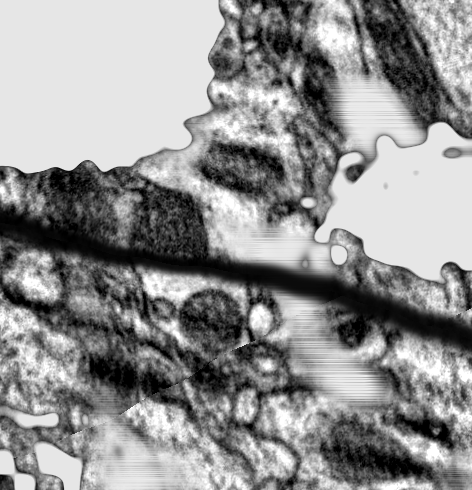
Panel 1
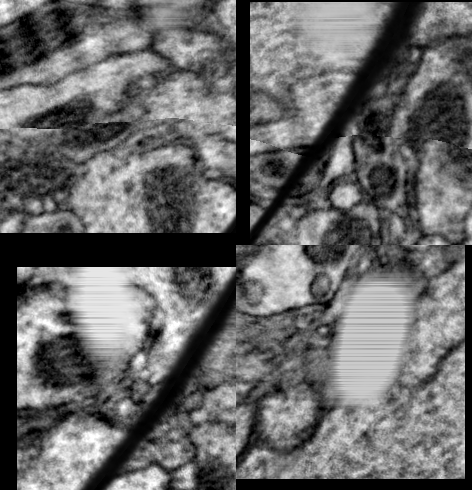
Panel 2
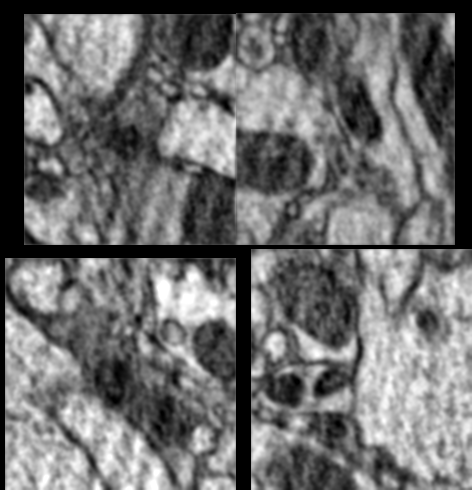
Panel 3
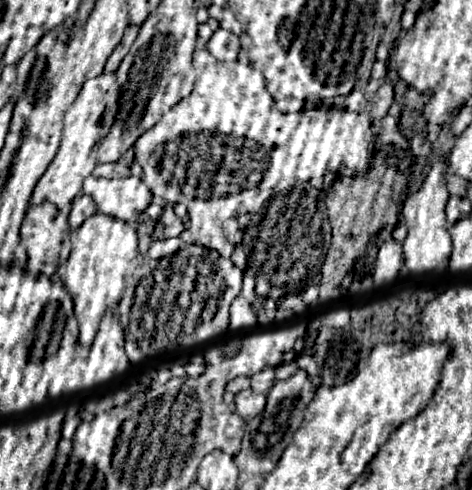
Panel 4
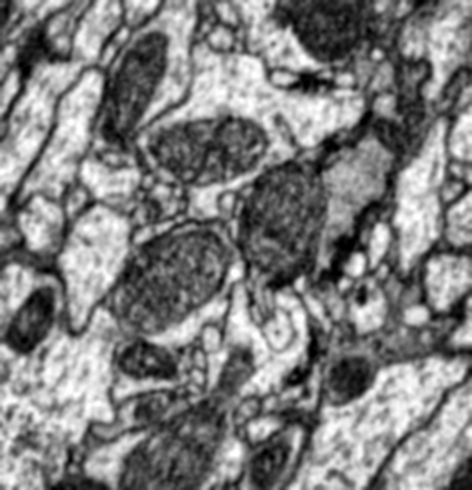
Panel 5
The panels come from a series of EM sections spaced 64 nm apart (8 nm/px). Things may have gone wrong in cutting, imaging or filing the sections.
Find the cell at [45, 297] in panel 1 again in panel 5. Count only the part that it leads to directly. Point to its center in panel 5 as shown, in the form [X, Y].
[447, 276]

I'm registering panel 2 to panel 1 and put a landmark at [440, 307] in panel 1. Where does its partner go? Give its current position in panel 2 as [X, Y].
[266, 24]

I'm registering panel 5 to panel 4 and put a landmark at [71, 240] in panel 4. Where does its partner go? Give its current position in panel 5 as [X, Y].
[66, 222]

